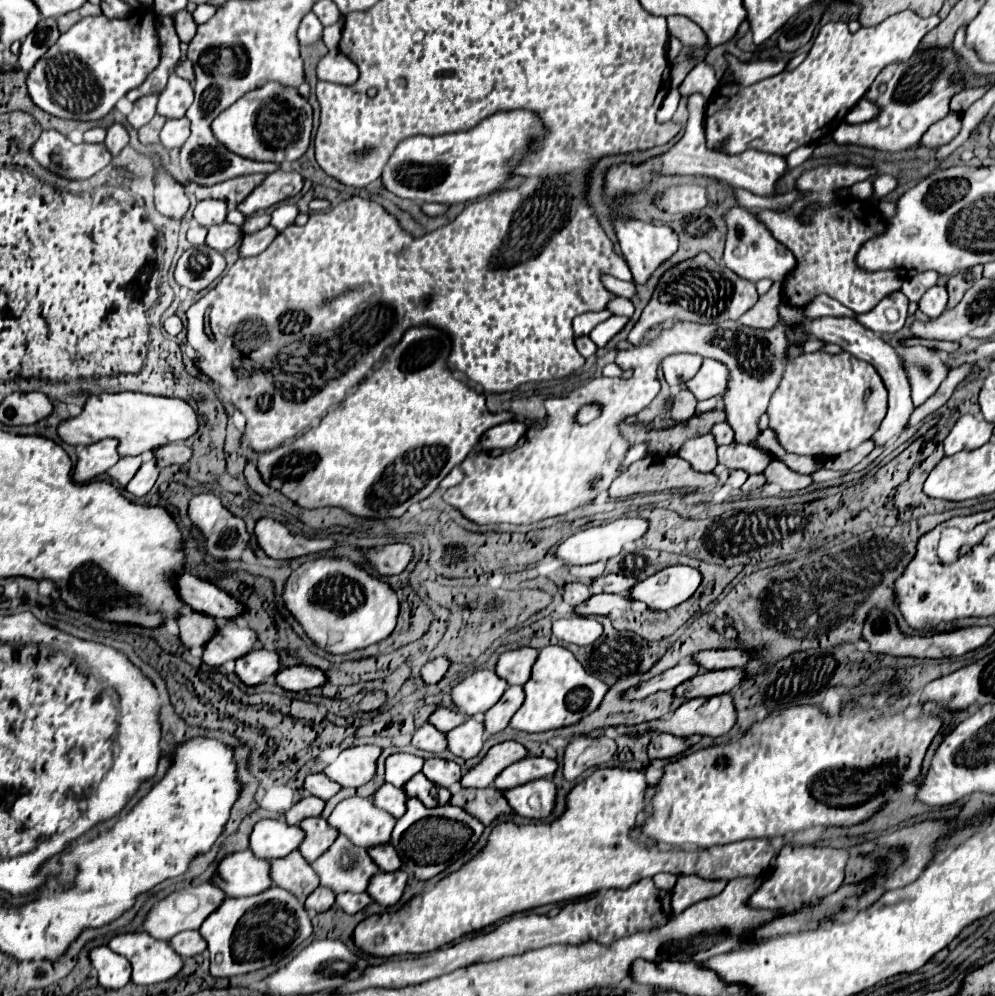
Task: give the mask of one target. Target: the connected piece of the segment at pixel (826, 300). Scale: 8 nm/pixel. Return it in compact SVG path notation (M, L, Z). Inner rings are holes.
M820 294L814 300L810 300L810 304L804 308L804 314L808 318L822 318L822 316L850 316L850 318L854 318L856 316L850 308L842 306L840 302L832 300L826 294Z

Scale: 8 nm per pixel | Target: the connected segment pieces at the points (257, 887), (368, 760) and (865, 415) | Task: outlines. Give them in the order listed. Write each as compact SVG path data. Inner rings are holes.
M250 850L232 852L222 858L211 882L226 896L252 896L270 886L268 868L268 860L256 858Z
M350 746L340 752L340 756L324 768L324 774L338 782L340 786L362 786L366 784L376 770L376 758L380 750L358 750L358 746Z
M812 352L788 360L782 382L772 394L768 414L782 448L804 456L838 456L866 442L886 416L888 392L876 368L848 352Z

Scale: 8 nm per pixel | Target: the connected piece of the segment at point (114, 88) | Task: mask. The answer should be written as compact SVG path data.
M138 8L124 20L88 16L64 32L30 70L26 84L32 102L44 112L72 120L100 120L132 88L158 66L160 48L156 14Z

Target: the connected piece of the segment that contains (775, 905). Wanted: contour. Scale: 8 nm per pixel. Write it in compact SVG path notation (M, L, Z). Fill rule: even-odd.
M786 842L778 854L776 864L770 872L766 872L766 880L760 888L748 898L748 904L756 910L778 910L778 908L792 908L802 904L804 900L818 900L824 898L840 888L844 882L844 868L850 860L848 850L836 850L830 846L794 846Z

